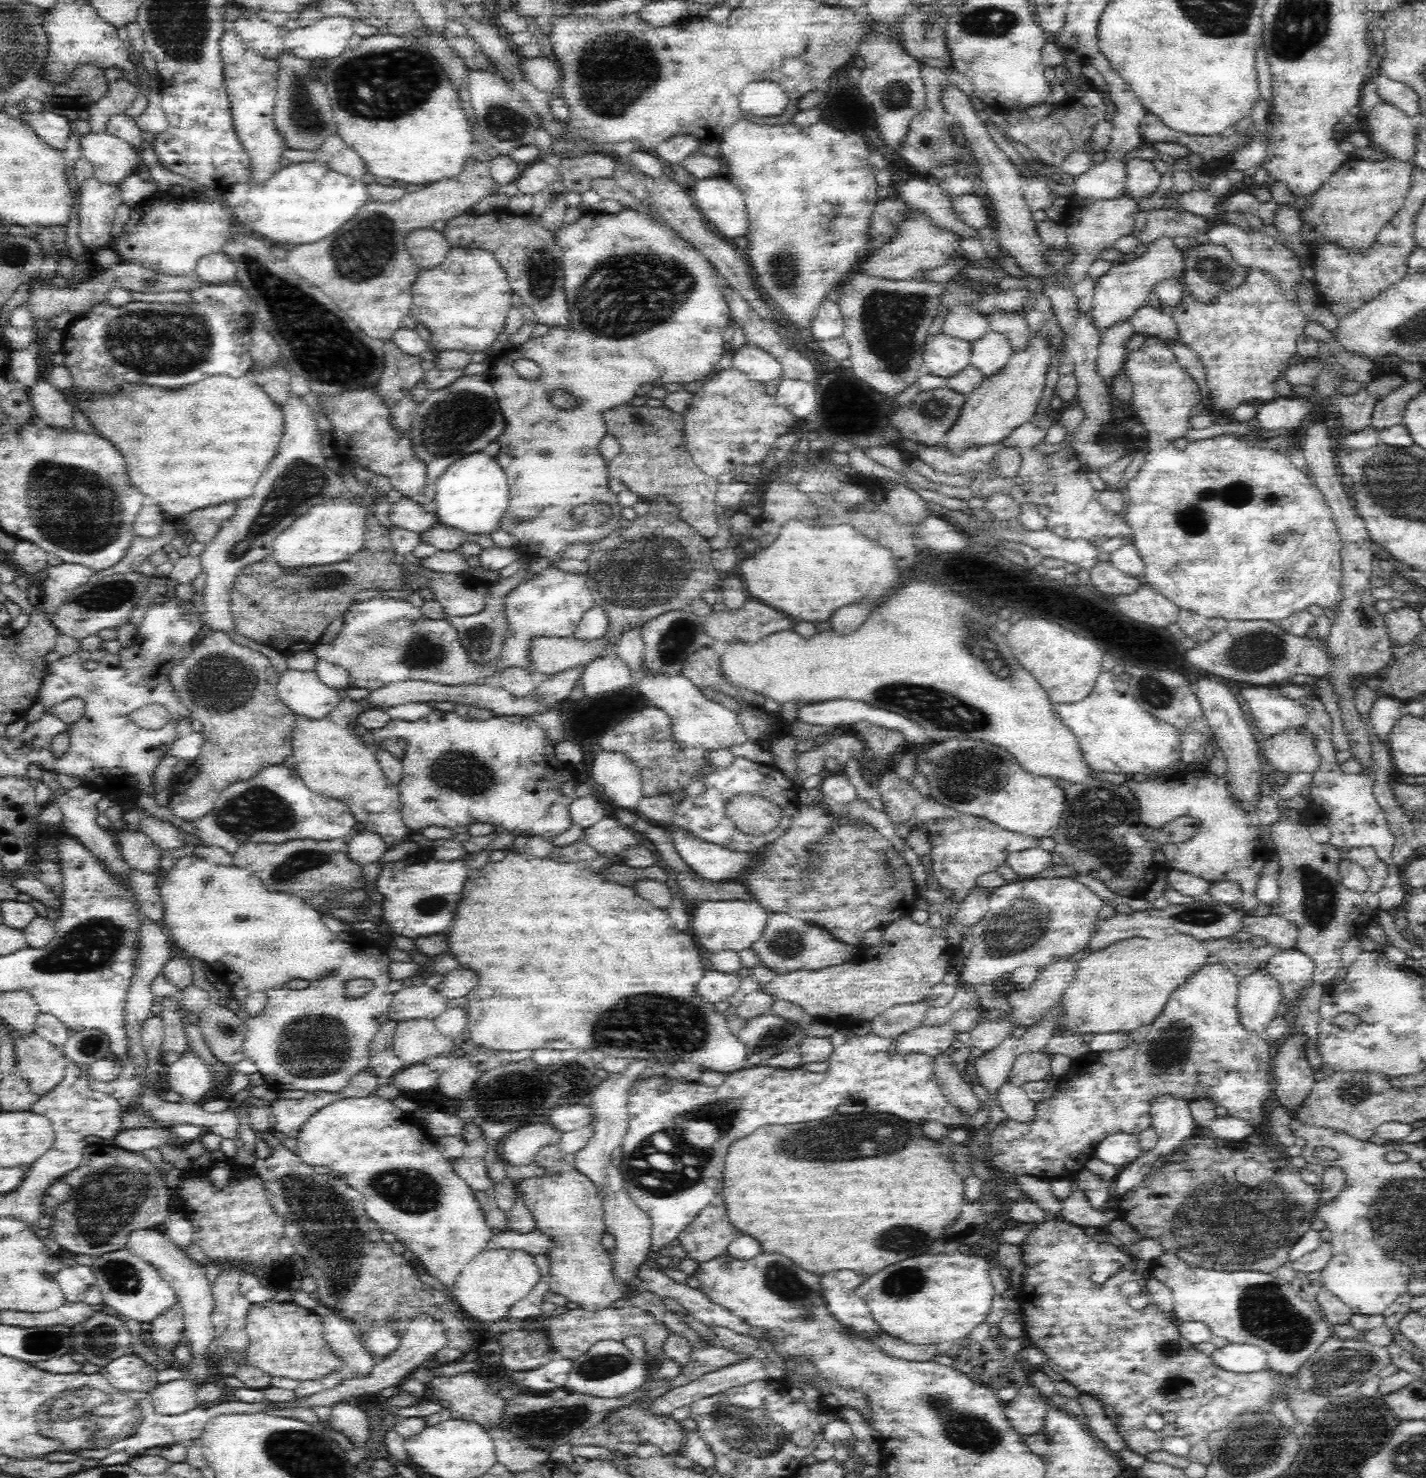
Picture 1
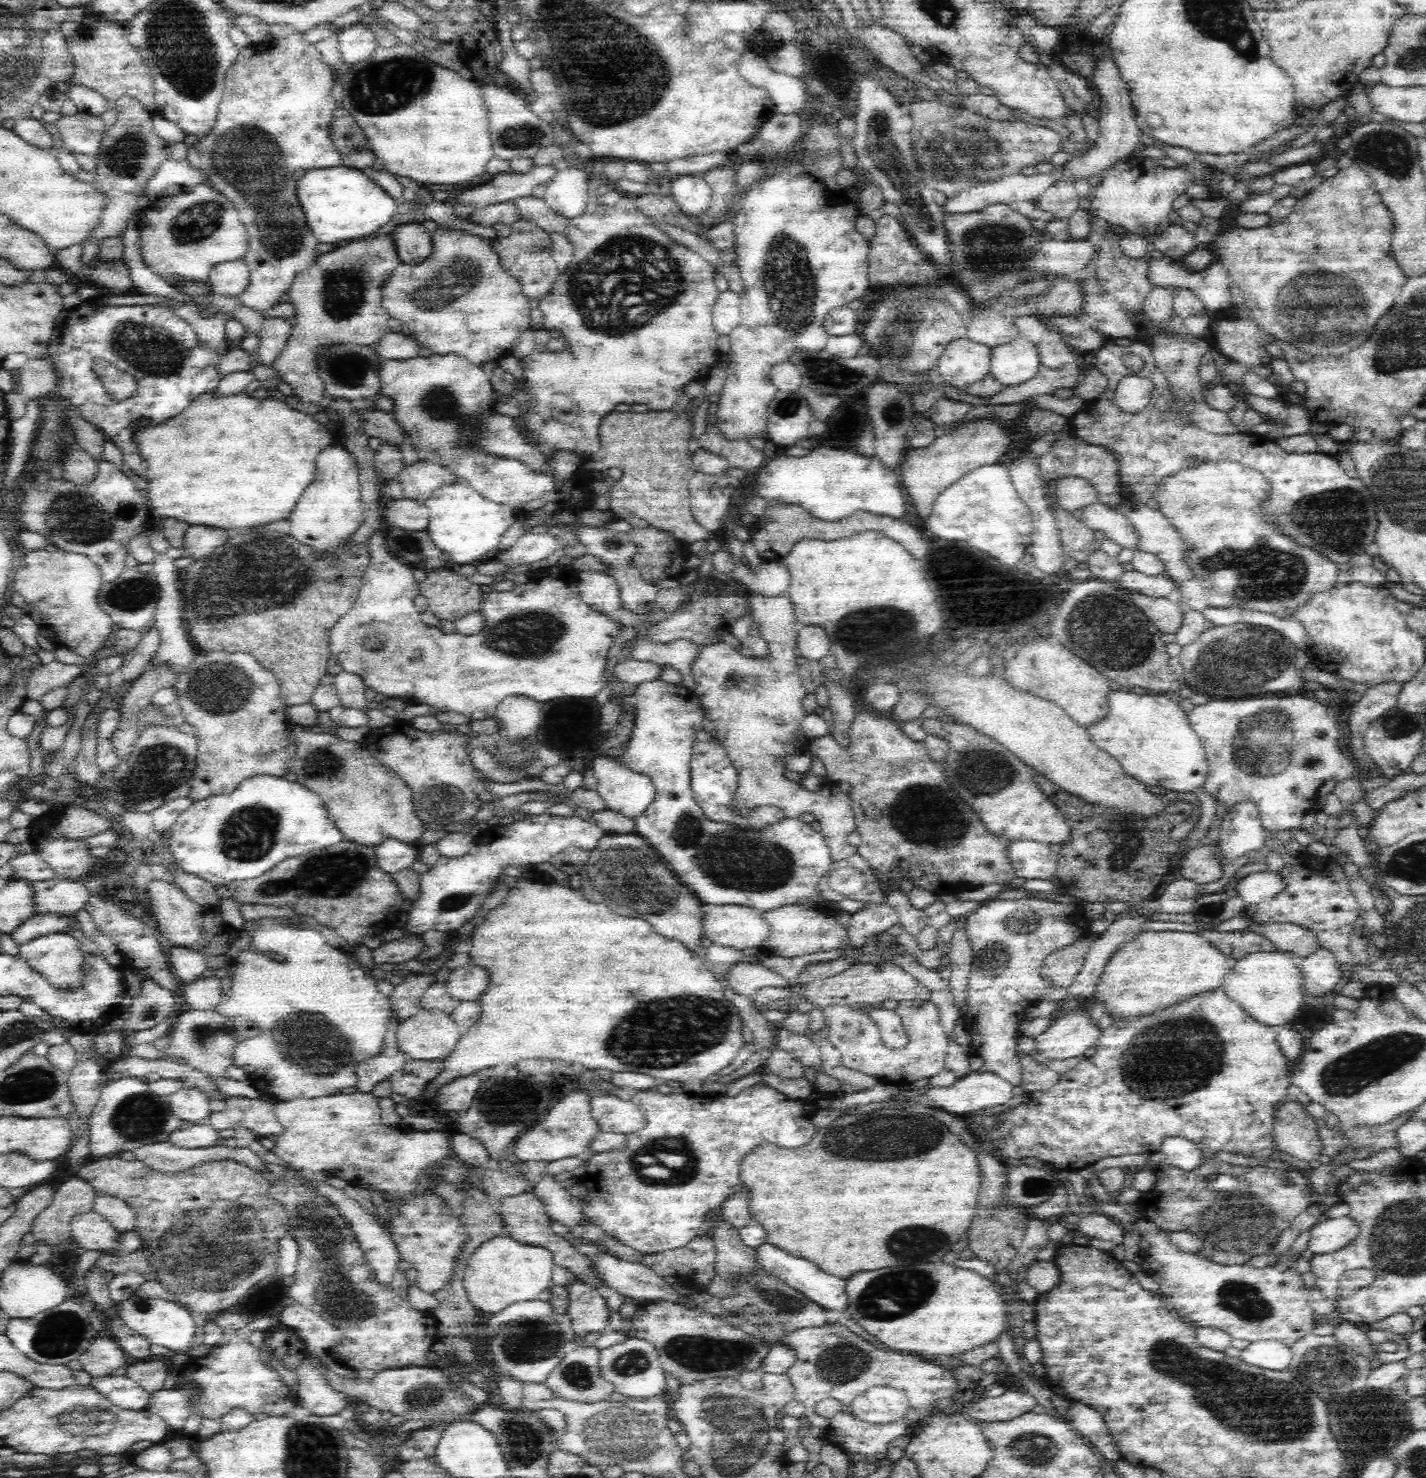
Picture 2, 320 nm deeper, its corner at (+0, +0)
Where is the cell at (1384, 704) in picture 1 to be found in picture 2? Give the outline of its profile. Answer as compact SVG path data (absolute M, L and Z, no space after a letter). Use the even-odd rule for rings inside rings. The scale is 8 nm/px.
M1272 694L1272 698L1246 698L1246 700L1244 699L1238 699L1238 700L1234 700L1234 699L1218 699L1218 700L1214 700L1214 702L1212 702L1212 700L1210 700L1209 702L1207 702L1206 704L1202 704L1202 705L1194 705L1194 709L1190 710L1190 712L1187 713L1188 714L1188 719L1190 720L1190 724L1191 727L1196 731L1196 734L1201 738L1202 743L1203 743L1203 749L1205 750L1206 753L1206 758L1208 761L1208 774L1206 777L1206 780L1204 781L1204 784L1202 786L1202 788L1208 793L1211 794L1211 796L1216 800L1216 803L1218 804L1218 806L1220 804L1222 804L1226 810L1226 814L1222 817L1222 821L1223 818L1227 815L1227 812L1230 809L1233 809L1236 805L1239 805L1240 803L1254 803L1254 805L1256 805L1256 809L1258 809L1258 817L1260 817L1260 823L1262 823L1262 827L1264 827L1264 831L1266 831L1266 834L1272 834L1274 832L1276 832L1277 830L1294 830L1294 829L1298 829L1301 825L1302 822L1302 818L1304 818L1304 816L1306 816L1306 814L1309 814L1310 812L1315 812L1316 809L1314 809L1314 806L1316 806L1317 803L1317 797L1318 797L1318 788L1320 788L1324 782L1326 782L1326 780L1335 780L1335 782L1340 782L1341 780L1346 780L1347 778L1354 778L1354 774L1356 774L1356 772L1358 771L1356 768L1356 765L1354 765L1354 763L1352 763L1352 761L1349 761L1348 758L1346 758L1346 756L1343 754L1342 751L1342 747L1343 744L1340 741L1340 732L1338 732L1338 724L1335 723L1334 719L1332 718L1332 716L1330 716L1331 714L1329 713L1329 711L1327 710L1326 706L1323 706L1322 704L1319 704L1317 702L1317 699L1312 698L1312 696L1302 696L1302 695L1291 695L1291 696L1274 696L1274 694Z

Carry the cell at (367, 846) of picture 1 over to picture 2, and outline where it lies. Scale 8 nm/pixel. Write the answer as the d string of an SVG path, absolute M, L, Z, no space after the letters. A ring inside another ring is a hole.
M388 839L376 848L378 866L389 875L410 870L419 860L420 846Z

